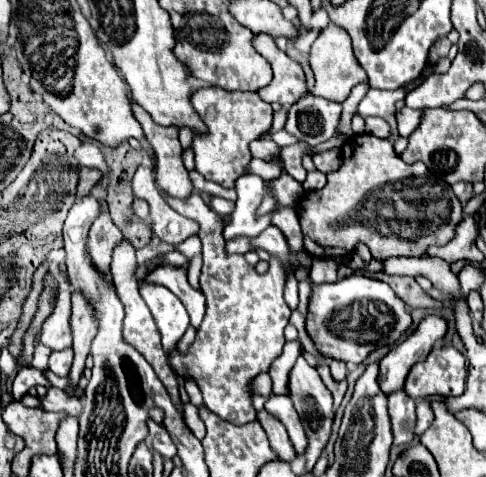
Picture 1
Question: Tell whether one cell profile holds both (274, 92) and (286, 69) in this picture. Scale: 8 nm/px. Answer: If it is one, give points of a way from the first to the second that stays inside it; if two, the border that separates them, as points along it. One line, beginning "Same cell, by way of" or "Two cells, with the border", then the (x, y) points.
Same cell, by way of (285, 81)

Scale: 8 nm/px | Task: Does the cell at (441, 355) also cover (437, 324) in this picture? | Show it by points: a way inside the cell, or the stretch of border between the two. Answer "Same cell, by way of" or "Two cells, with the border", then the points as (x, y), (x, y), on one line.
Two cells, with the border (404, 389), (409, 371), (418, 362), (425, 360), (432, 351), (432, 348), (439, 343)

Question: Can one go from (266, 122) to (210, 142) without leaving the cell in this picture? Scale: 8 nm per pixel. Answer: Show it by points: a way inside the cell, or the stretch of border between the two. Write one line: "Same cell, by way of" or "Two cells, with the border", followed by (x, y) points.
Same cell, by way of (239, 125), (218, 130)

